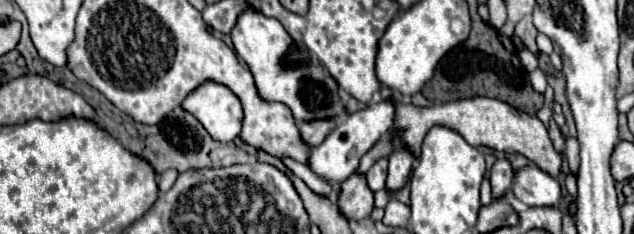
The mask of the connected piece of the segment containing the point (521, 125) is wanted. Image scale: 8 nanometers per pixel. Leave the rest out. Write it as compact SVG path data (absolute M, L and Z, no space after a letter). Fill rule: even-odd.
M471 97L471 99L459 99L459 101L439 103L439 105L431 105L431 107L417 107L417 105L411 105L411 103L397 101L395 103L395 121L393 121L393 129L389 131L389 135L393 139L397 137L399 143L405 149L409 149L415 155L415 159L419 159L423 137L435 125L449 127L449 129L457 131L473 147L483 145L483 147L489 147L489 149L495 149L495 151L523 153L529 161L537 163L551 177L557 177L561 173L563 161L561 161L561 155L553 149L545 125L537 117L521 113L515 107L511 107L511 105L507 105L499 99Z

